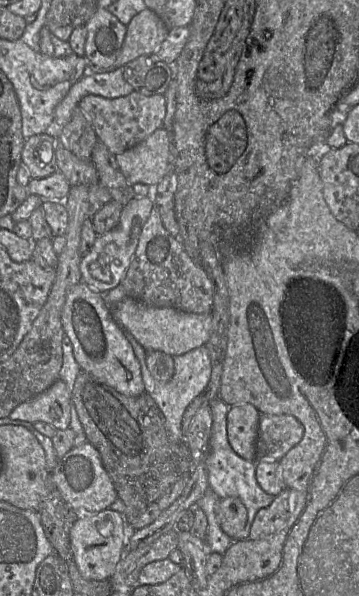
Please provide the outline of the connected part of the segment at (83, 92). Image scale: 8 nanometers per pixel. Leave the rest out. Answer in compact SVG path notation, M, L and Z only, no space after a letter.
M123 67L111 70L90 70L77 80L54 112L55 127L65 126L72 117L74 109L86 95L93 94L104 98L118 98L134 91L124 79Z

